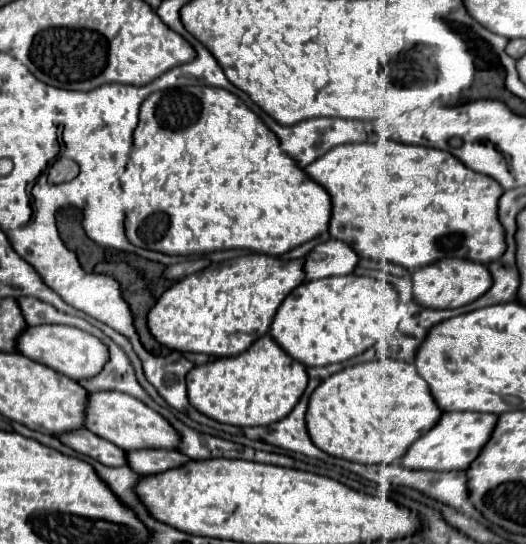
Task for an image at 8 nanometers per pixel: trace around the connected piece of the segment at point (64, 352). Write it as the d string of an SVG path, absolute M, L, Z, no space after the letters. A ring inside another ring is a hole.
M43 324L43 326L29 326L17 344L19 352L39 364L45 364L73 380L87 380L95 378L105 364L109 362L109 348L95 336L73 328L73 326L59 326L59 324Z

